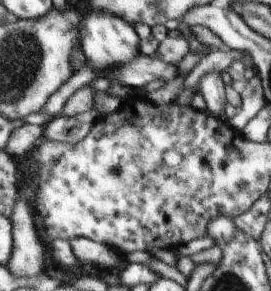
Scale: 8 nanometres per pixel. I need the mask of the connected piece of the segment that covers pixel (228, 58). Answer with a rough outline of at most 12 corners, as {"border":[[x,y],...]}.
{"border":[[213,49],[184,80],[198,89],[207,72],[226,71],[232,61],[244,62],[242,50]]}

